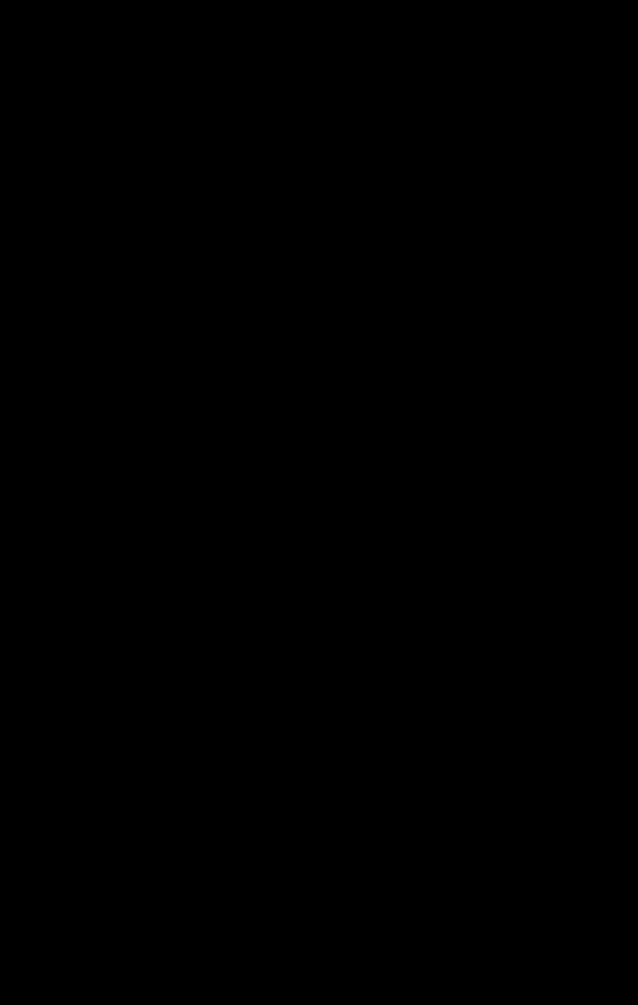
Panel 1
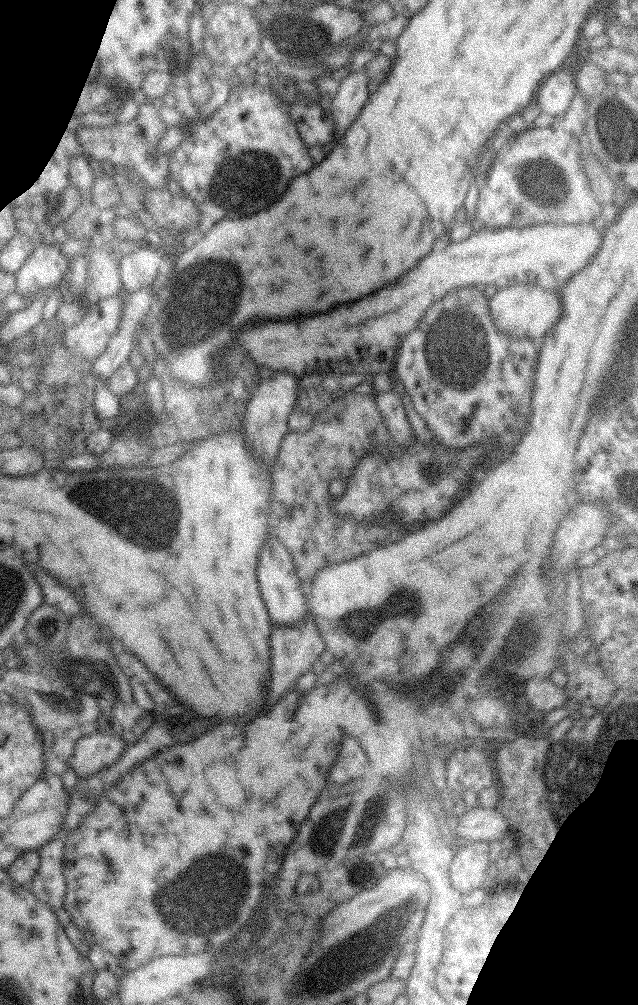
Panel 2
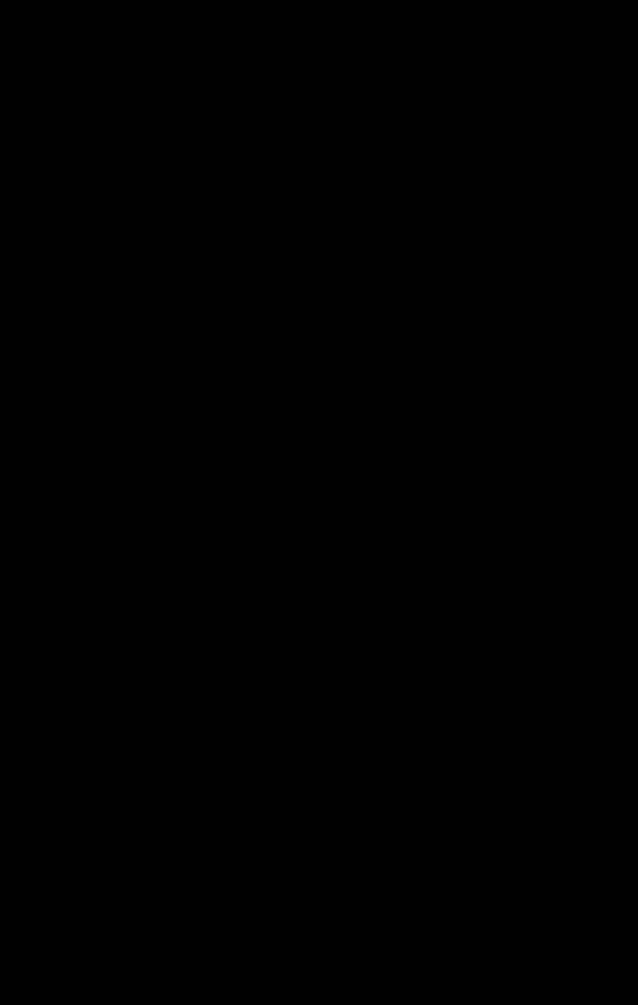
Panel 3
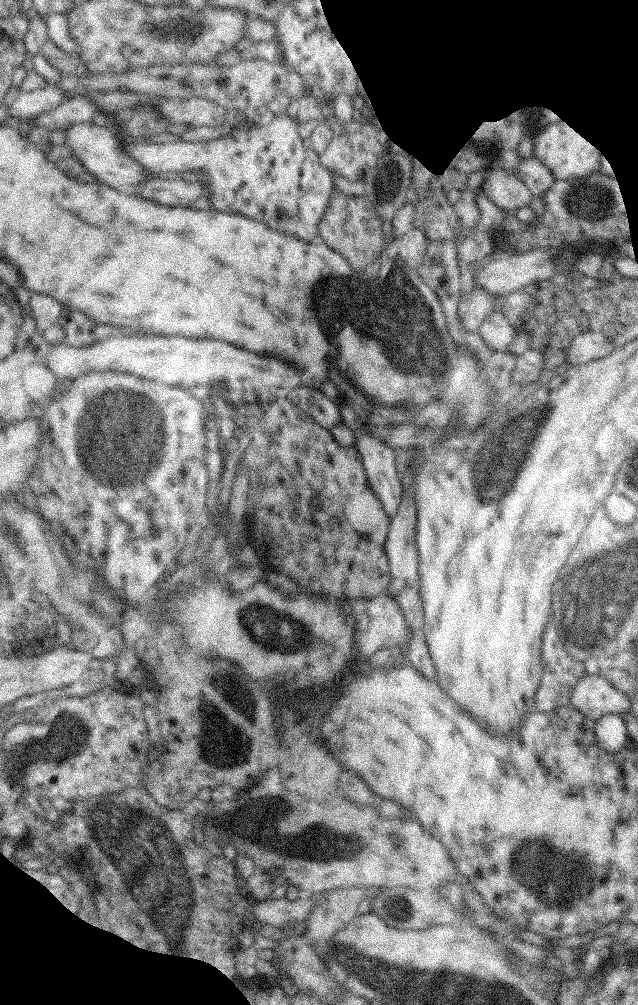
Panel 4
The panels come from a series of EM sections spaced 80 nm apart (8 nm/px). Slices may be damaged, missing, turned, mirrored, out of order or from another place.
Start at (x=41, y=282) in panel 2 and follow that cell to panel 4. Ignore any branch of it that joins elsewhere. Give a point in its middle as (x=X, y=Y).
(x=506, y=189)

